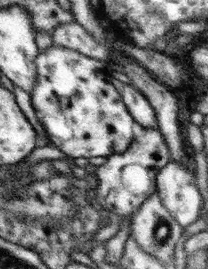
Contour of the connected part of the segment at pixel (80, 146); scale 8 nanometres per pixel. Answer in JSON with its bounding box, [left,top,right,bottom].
[32,46,141,159]

